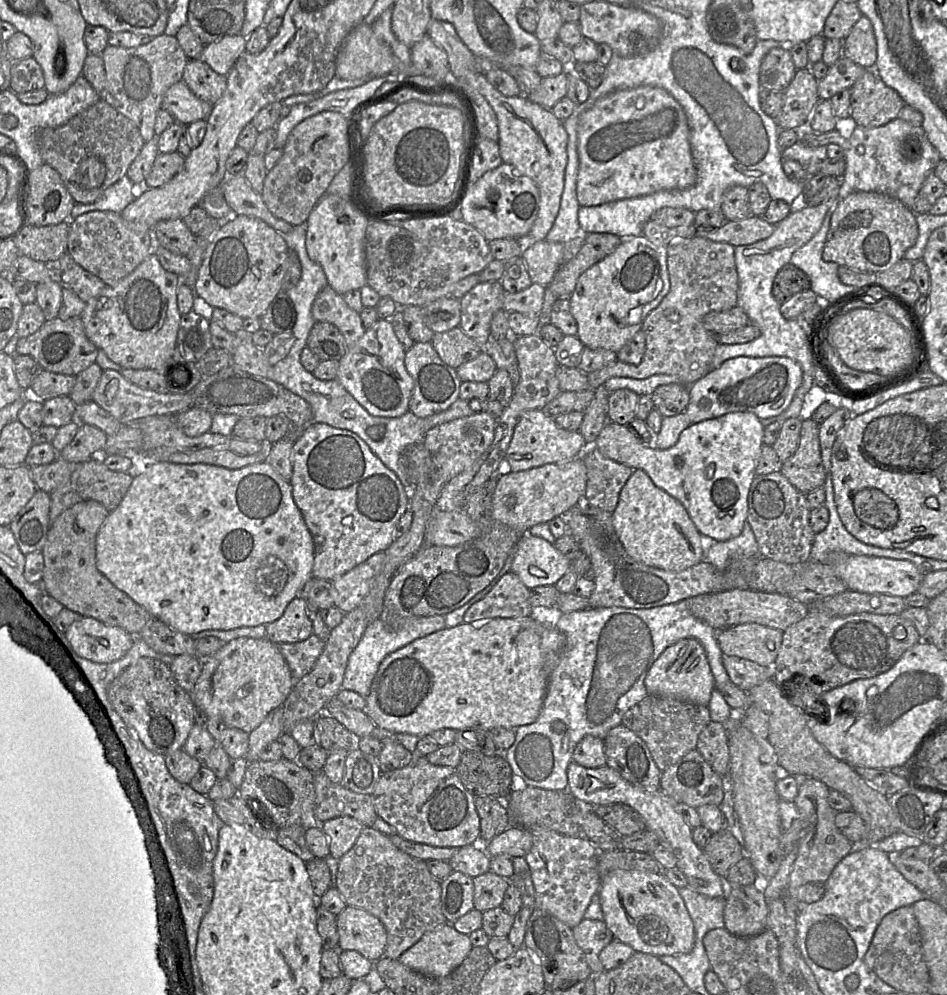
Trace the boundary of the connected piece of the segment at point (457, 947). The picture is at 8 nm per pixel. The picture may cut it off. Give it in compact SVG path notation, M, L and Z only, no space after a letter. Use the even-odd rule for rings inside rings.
M445 924L428 932L398 960L424 975L443 978L462 964L472 949L469 935Z

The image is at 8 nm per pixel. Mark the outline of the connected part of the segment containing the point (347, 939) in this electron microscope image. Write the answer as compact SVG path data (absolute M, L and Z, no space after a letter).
M346 906L337 915L339 951L357 951L376 962L384 957L387 932L382 922L365 910Z

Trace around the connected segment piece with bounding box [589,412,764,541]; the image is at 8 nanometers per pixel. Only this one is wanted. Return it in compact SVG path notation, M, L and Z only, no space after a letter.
M732 412L723 416L691 424L684 429L677 443L664 450L654 445L641 443L628 429L627 425L607 422L593 445L606 458L630 468L643 470L658 488L678 500L686 509L690 519L702 536L714 541L726 541L742 532L747 520L748 493L763 446L764 426L760 419L750 412Z

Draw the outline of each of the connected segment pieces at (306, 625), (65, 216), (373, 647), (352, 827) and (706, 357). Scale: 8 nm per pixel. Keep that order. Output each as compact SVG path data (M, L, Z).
M302 596L294 598L278 620L266 625L266 638L274 644L302 642L312 634L307 600Z
M45 163L29 169L20 201L25 226L69 221L75 205L59 173Z
M442 615L418 617L400 630L390 629L381 618L372 621L349 657L342 682L342 689L355 691L366 698L370 692L373 679L379 666L386 656L418 638L425 637L444 628L446 628L446 623Z
M340 816L325 821L320 828L327 835L330 856L340 859L355 844L363 825L350 816Z
M702 237L677 239L667 246L667 268L670 290L660 304L645 318L641 330L645 335L646 348L638 365L616 361L600 370L587 374L589 389L602 387L612 377L646 379L656 374L677 376L680 384L690 386L707 375L718 346L713 333L703 325L703 318L710 312L727 311L737 306L738 273L735 262L735 247L728 243L714 242Z

